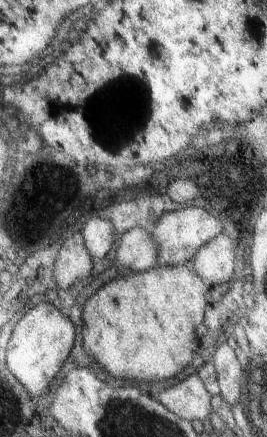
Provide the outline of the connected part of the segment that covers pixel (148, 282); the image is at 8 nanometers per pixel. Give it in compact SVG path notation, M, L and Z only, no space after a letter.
M156 264L150 269L131 270L123 277L107 281L81 305L83 351L109 375L119 380L130 379L135 383L139 380L149 382L172 378L191 363L195 353L195 327L201 323L201 317L205 314L207 288L203 279L196 272L186 269L184 264Z

